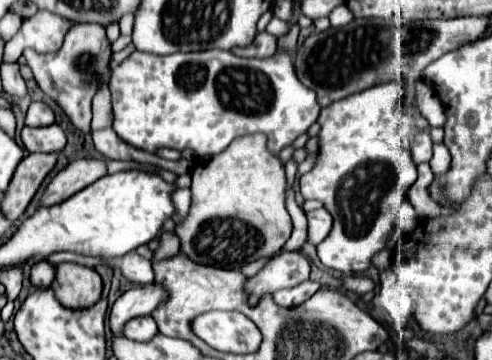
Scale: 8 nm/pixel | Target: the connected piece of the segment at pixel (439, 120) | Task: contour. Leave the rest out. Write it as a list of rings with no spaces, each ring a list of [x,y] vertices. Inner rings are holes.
[[[422,84],[418,88],[420,88],[418,94],[422,94],[420,96],[420,110],[422,110],[424,118],[428,120],[428,124],[432,128],[444,128],[446,116],[444,116],[444,110],[442,110],[442,104],[440,104],[436,92],[432,92],[432,88],[428,88],[426,84]]]

